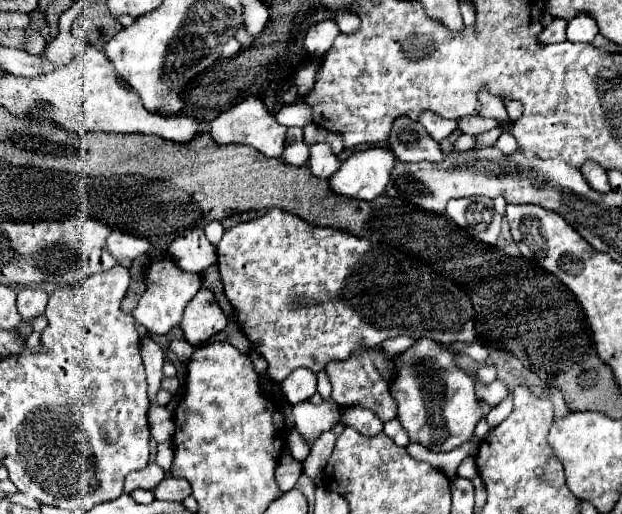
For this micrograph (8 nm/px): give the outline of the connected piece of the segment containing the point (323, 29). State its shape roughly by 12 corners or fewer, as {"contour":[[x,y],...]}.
{"contour":[[319,21],[307,29],[305,49],[321,57],[339,35],[335,21]]}

